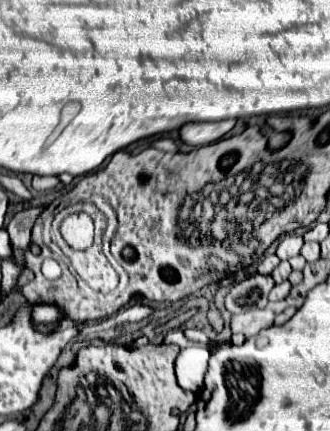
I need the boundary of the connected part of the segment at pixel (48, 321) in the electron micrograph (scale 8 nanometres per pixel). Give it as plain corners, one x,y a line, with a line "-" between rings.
35,303
33,305
33,321
45,327
57,327
65,319
65,313
53,303

